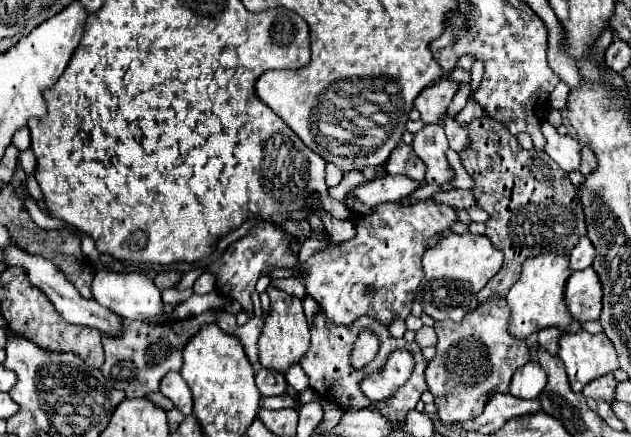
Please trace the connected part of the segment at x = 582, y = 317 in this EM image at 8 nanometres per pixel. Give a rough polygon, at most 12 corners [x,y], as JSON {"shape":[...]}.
{"shape":[[592,267],[574,271],[566,305],[578,321],[598,321],[602,283]]}

